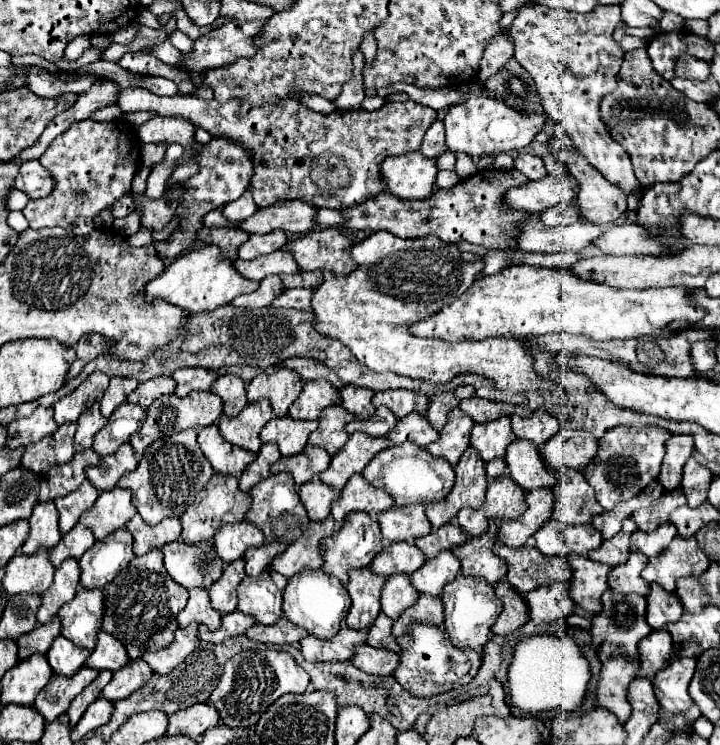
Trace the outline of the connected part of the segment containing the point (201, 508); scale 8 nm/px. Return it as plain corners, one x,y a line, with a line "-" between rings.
214,473
206,487
196,495
194,503
182,513
180,523
182,523
182,541
188,545
208,541
214,537
214,533
226,525
226,523
238,523
244,519
252,499
250,493
244,493
238,489
238,479
232,475
218,475

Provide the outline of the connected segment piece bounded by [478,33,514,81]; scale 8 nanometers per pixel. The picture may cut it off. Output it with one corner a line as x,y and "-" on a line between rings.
506,33
496,35
494,39
490,39
490,43
484,49
484,57
480,61
480,71
478,77
482,81
486,81
490,75
494,75
510,57
514,55
514,45
510,43
510,39
506,37

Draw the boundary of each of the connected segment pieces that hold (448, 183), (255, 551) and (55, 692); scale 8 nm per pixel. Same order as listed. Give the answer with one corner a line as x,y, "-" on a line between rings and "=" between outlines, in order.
439,171
436,176
435,184
438,188
450,188
459,182
459,178
454,171
=
264,543
262,547
250,547
244,553
244,561
246,561
246,575
260,575
276,555
280,555
282,551
286,551
288,543
=
82,667
70,677
52,675
50,683
46,683
46,687
38,693
38,697
34,701
34,707
46,717
48,723
54,721
56,717
60,717
62,713
68,711
70,701
84,687
88,687
96,679
96,675
98,675
98,671
94,671
90,667

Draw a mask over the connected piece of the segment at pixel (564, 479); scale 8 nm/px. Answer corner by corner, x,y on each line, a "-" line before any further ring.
558,469
556,479
558,479
558,483
554,485
556,507
552,515
556,521
582,525
602,511
600,507
592,509
592,503
586,501
588,497
594,497
594,491
590,491
590,485
586,483
582,471

